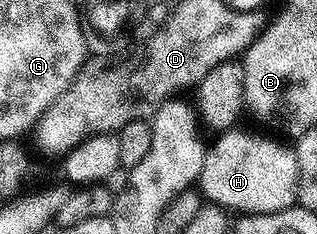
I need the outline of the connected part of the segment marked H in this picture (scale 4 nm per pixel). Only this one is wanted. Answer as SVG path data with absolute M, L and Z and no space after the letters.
M240 128L226 129L218 138L215 146L213 145L206 151L203 170L201 171L201 177L198 180L198 187L201 194L214 205L223 207L224 209L235 210L234 212L239 214L253 215L255 213L275 213L281 209L287 209L294 207L297 199L297 187L298 187L298 160L297 153L294 147L289 147L281 142L277 142L271 138L265 136L259 136L245 130L239 130Z

